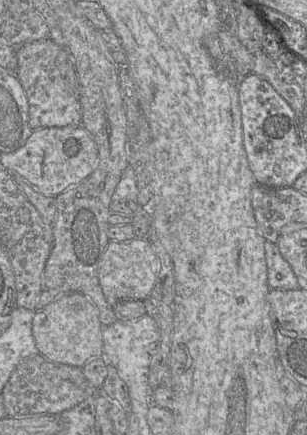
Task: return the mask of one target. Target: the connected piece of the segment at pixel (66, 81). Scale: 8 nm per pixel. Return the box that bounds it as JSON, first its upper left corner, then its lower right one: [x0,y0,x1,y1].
[16,38,81,130]

